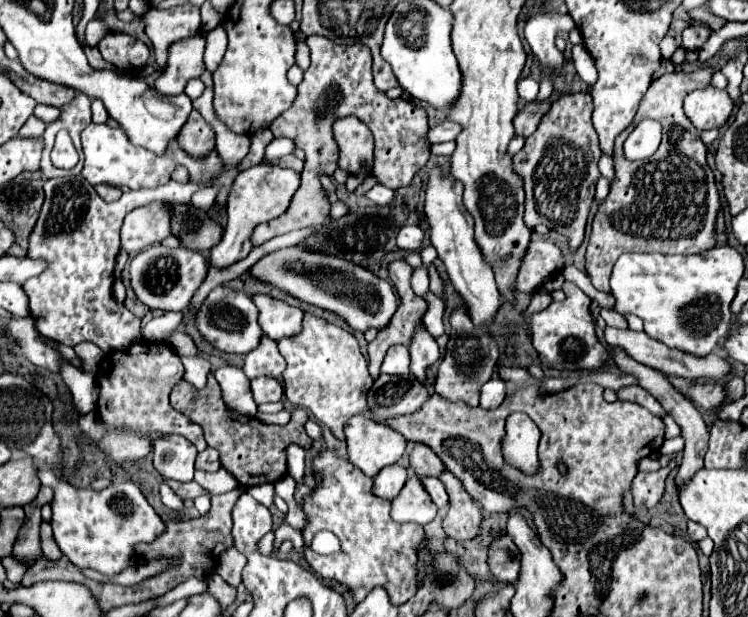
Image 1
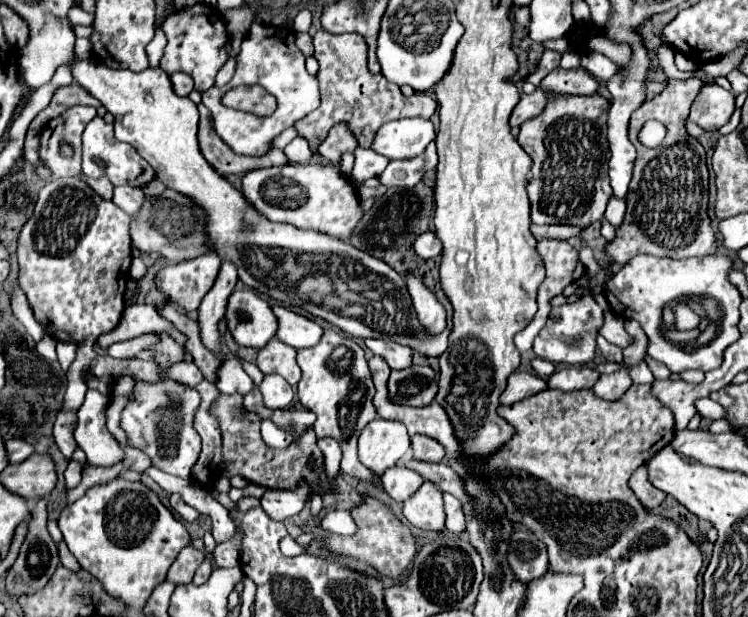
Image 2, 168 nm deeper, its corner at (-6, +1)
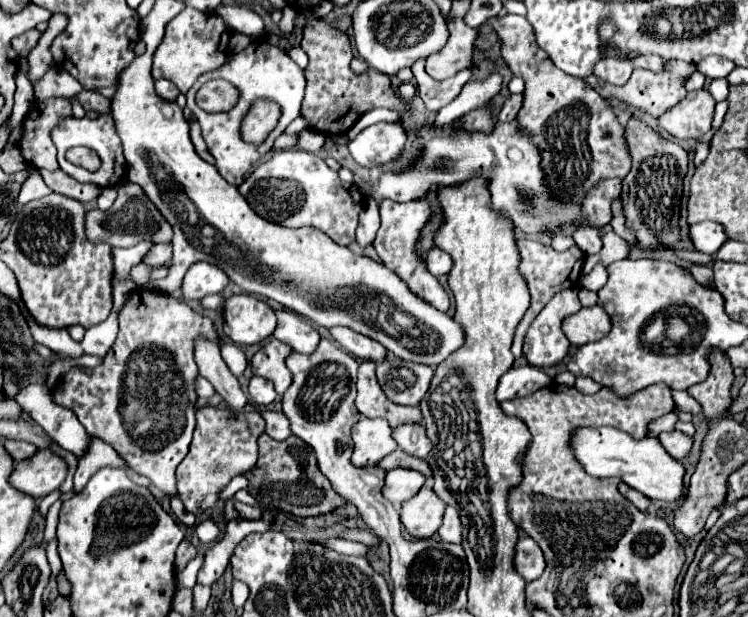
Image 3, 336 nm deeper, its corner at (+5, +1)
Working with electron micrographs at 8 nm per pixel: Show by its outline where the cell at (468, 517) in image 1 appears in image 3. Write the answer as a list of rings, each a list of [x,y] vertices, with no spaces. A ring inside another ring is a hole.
[[[396,448],[392,454],[388,454],[388,458],[384,458],[378,466],[382,466],[384,470],[392,470],[396,466],[400,468],[408,468],[408,470],[416,470],[416,472],[422,472],[426,478],[432,476],[432,470],[428,466],[426,460],[420,460],[420,458],[414,458],[414,456],[408,456],[406,452],[402,452],[400,448]]]

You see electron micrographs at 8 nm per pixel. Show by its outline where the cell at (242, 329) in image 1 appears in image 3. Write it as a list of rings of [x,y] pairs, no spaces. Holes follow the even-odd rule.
[[[234,294],[224,302],[224,334],[234,344],[260,344],[274,328],[274,310],[256,296]]]

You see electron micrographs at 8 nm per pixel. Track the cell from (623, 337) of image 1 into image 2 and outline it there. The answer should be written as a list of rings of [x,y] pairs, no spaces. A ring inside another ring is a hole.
[[[613,312],[603,314],[603,326],[599,328],[599,334],[619,348],[627,348],[631,344],[631,336],[625,332],[623,320]]]

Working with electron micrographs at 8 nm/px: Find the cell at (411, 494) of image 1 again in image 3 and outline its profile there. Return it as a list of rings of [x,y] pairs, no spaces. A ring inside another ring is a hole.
[[[424,484],[420,492],[406,500],[400,508],[400,520],[414,538],[430,538],[440,528],[446,504],[434,494],[430,484]]]

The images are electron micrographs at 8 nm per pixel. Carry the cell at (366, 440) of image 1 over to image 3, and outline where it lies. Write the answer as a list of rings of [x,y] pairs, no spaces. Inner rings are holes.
[[[360,418],[352,428],[352,440],[352,464],[358,468],[376,466],[384,456],[398,448],[392,438],[392,428],[384,418]]]

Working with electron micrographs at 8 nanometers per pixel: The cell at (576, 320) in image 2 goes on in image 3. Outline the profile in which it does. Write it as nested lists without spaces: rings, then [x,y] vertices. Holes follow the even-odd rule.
[[[568,288],[568,290],[560,290],[544,308],[542,312],[536,316],[536,320],[530,324],[526,338],[524,338],[524,348],[522,354],[524,358],[538,368],[546,368],[546,366],[554,366],[558,362],[562,362],[570,350],[570,342],[566,338],[566,334],[562,332],[562,322],[564,318],[572,316],[578,312],[580,302],[578,302],[578,288]]]

